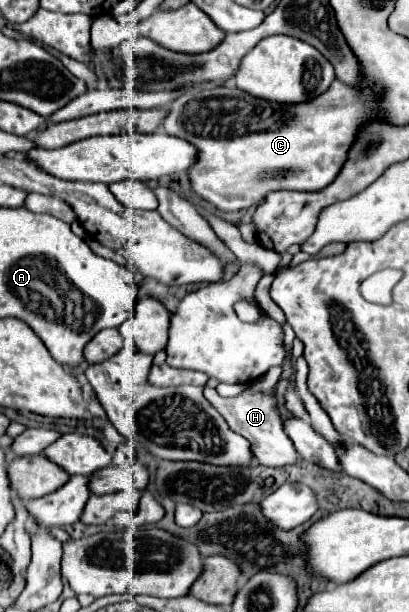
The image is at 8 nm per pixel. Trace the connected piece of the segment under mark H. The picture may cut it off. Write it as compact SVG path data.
M272 366L260 382L252 384L252 388L244 390L240 396L234 398L222 398L215 388L204 386L204 396L212 402L212 406L218 408L218 412L228 420L232 430L236 434L242 434L244 438L250 440L252 444L252 454L256 456L258 464L262 466L272 466L272 468L282 468L282 466L292 466L300 460L292 440L284 432L284 418L280 416L276 408L276 398L274 398L274 386L282 374L280 366Z

